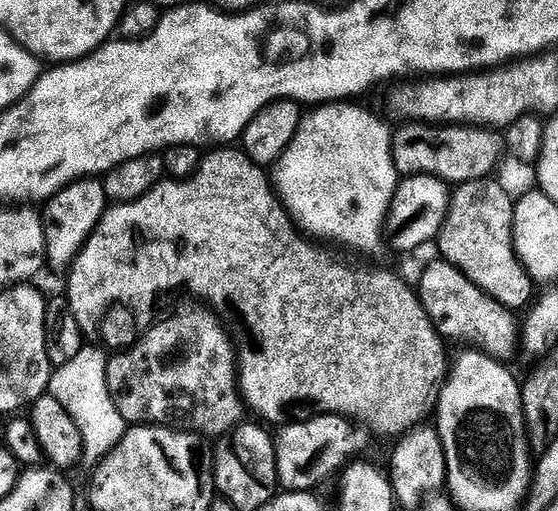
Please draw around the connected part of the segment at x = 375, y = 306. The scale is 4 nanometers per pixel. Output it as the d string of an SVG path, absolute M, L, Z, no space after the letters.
M222 146L203 155L200 167L191 178L181 182L171 178L163 179L161 184L156 185L148 194L144 194L144 198L131 204L107 207L102 221L98 223L98 229L88 238L82 253L75 258L69 269L68 299L83 333L87 337L99 336L103 340L101 343L110 350L125 350L132 347L137 340L141 340L155 319L154 300L160 299L165 292L170 292L181 284L187 284L198 296L215 296L218 300L227 300L242 315L242 320L246 323L251 338L254 339L254 349L241 353L240 356L240 391L245 397L245 403L252 404L263 416L261 417L263 421L271 420L272 423L281 425L287 419L286 412L292 411L293 408L311 408L309 410L311 413L342 416L363 429L371 428L378 436L401 438L419 427L425 421L422 419L437 409L438 396L448 375L447 345L434 329L434 323L424 310L417 291L413 287L409 288L400 277L393 276L390 272L353 272L340 261L333 260L328 253L321 252L317 246L319 247L317 243L307 239L290 219L290 213L272 187L267 169L252 158L248 158L246 153L237 147Z

